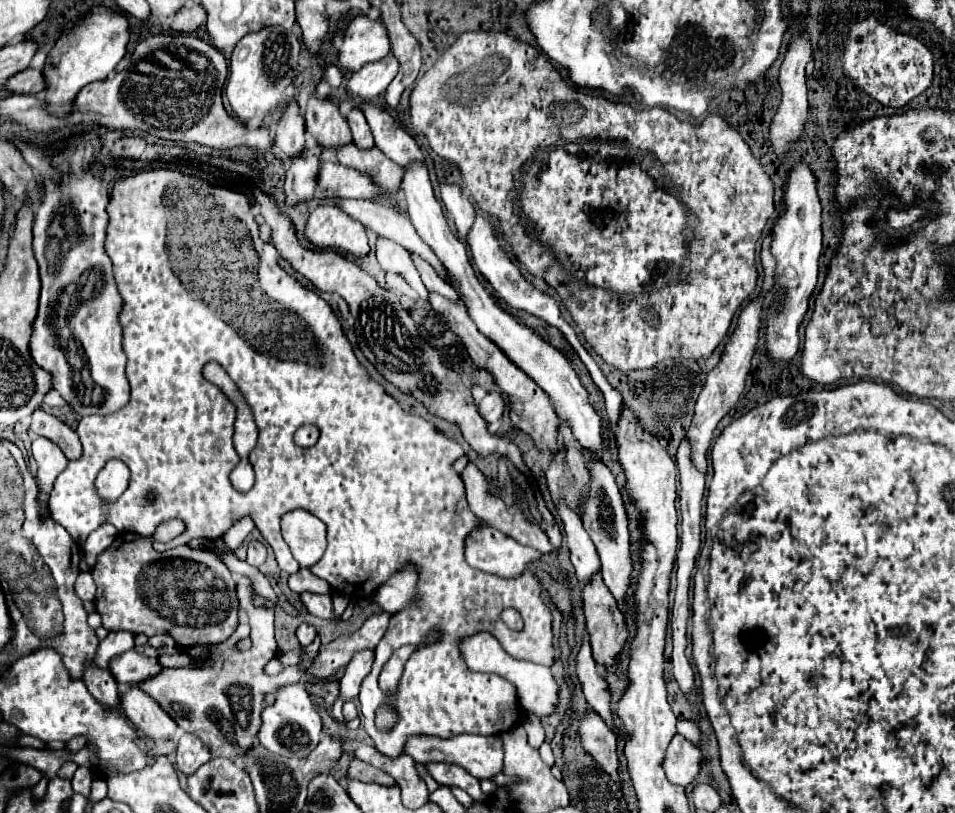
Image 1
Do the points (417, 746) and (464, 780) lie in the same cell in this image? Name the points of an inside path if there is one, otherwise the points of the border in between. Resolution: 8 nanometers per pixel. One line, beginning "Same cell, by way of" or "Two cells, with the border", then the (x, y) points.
Two cells, with the border (424, 764), (427, 762), (453, 763), (454, 765), (463, 767), (468, 773), (470, 773), (470, 775), (477, 777), (479, 780)

